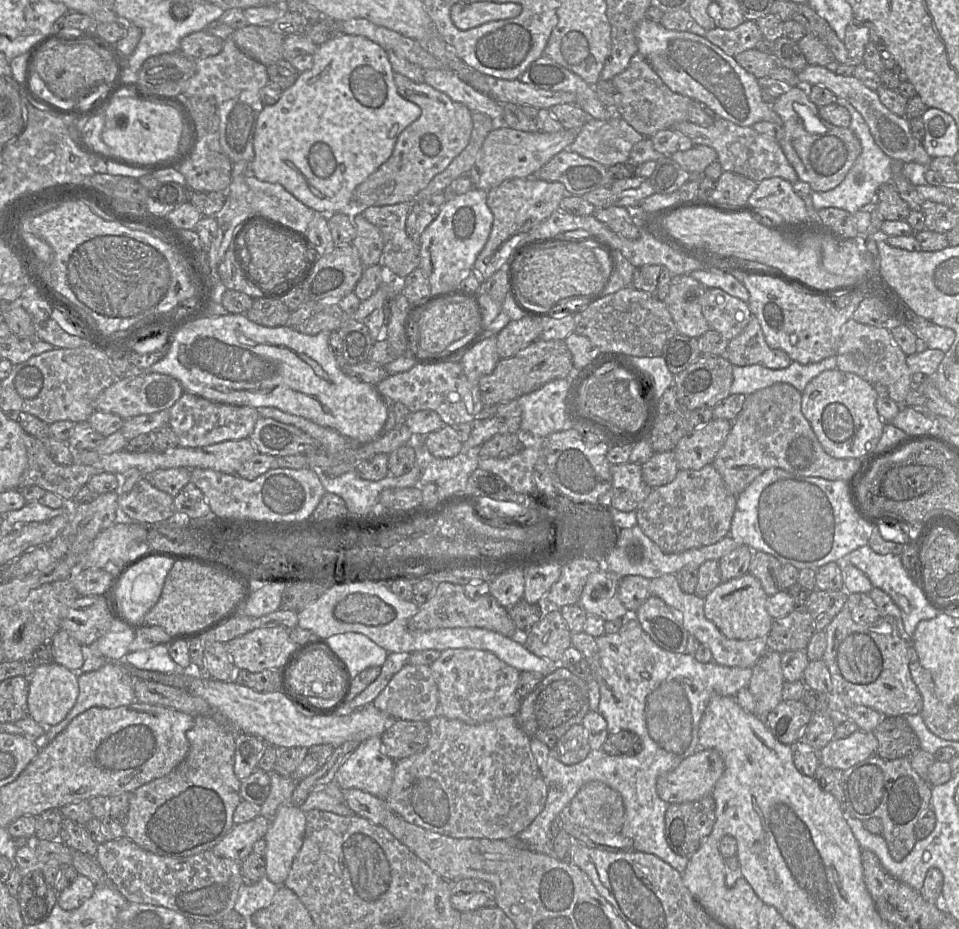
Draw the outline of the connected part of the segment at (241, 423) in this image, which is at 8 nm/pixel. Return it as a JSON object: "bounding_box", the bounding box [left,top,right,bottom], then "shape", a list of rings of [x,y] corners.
{"bounding_box":[169,392,261,448],"shape":[[[188,392],[182,394],[169,413],[169,425],[178,437],[178,446],[187,448],[249,438],[261,417],[256,408],[213,402]]]}

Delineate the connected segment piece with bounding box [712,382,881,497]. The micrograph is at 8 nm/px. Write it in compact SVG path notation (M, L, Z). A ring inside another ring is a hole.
M783 382L775 383L769 387L760 389L746 396L742 410L738 414L738 416L735 418L735 420L733 420L731 430L726 440L724 444L722 445L722 447L720 448L720 450L717 452L712 462L712 465L714 466L714 468L722 476L726 487L734 496L738 497L754 481L755 478L757 478L764 471L770 468L781 468L789 473L799 475L799 476L804 476L804 477L820 477L820 478L824 478L827 480L844 480L846 481L846 483L853 483L853 481L858 479L867 470L873 458L877 456L881 456L877 454L877 452L871 456L864 457L862 459L861 458L838 459L838 458L834 458L828 455L823 449L823 447L821 446L820 442L818 441L809 421L805 418L805 416L802 413L801 400L802 400L801 393L794 386L788 383L783 383Z

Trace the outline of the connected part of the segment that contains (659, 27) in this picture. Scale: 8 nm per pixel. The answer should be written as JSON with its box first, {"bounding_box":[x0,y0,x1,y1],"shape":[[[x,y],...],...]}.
{"bounding_box":[635,19,781,127],"shape":[[[644,19],[635,30],[638,53],[652,66],[663,82],[675,93],[703,102],[717,116],[739,126],[752,127],[760,121],[781,124],[781,118],[762,99],[758,79],[741,67],[705,37],[690,32],[666,29],[661,23]]]}

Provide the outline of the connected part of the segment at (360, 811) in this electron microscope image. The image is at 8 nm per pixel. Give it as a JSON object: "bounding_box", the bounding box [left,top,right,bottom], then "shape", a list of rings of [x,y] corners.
{"bounding_box":[343,789,390,825],"shape":[[[360,789],[343,790],[346,804],[355,815],[376,825],[382,825],[390,808],[386,801]]]}

